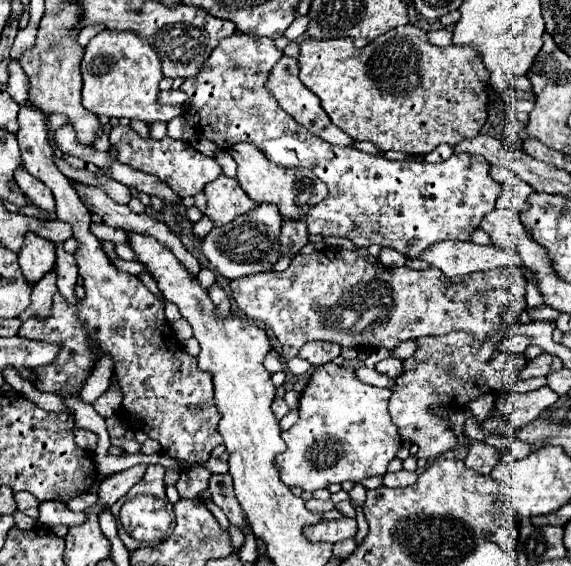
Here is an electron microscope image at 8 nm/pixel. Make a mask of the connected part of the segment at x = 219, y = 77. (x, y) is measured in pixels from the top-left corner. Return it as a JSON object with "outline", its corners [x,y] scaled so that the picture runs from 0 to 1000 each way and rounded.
{"outline":[[[406,60],[382,74],[361,113],[336,138],[326,138],[315,159],[329,166],[333,191],[347,201],[350,233],[375,251],[378,258],[399,265],[410,254],[434,251],[455,261],[455,269],[487,293],[539,293],[564,322],[571,322],[578,343],[571,353],[546,364],[536,382],[539,410],[564,417],[606,417],[623,435],[644,438],[651,431],[683,435],[704,445],[711,456],[732,456],[739,438],[767,424],[823,424],[823,413],[841,399],[848,378],[865,367],[876,325],[855,311],[858,290],[837,272],[792,272],[785,283],[753,290],[743,283],[732,286],[683,286],[669,276],[641,272],[623,261],[581,258],[564,244],[543,237],[525,223],[511,205],[504,205],[466,159],[466,134],[490,106],[494,92],[480,81],[476,71],[459,64]]]}

